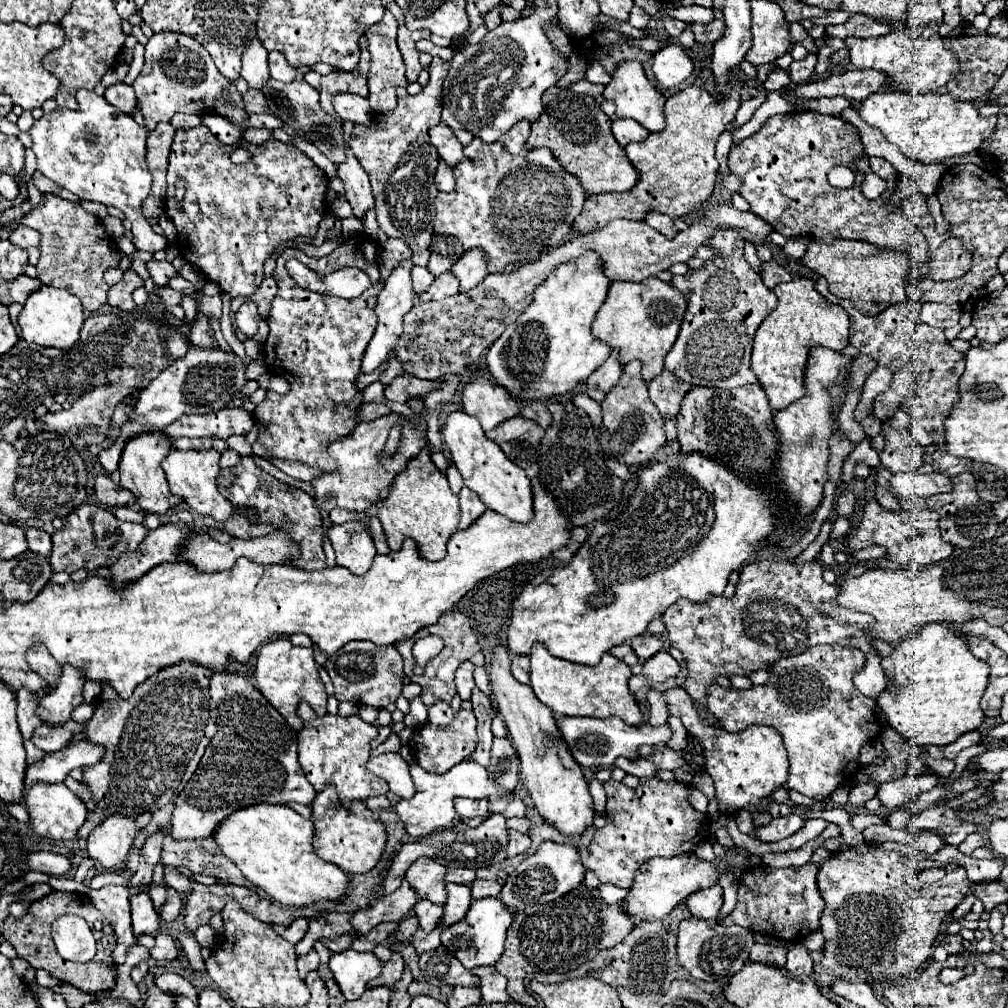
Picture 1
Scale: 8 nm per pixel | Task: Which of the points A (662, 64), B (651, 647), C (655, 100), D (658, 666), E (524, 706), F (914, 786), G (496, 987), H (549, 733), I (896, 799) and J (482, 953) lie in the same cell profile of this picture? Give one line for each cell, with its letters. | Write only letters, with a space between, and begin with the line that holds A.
A
B
C
D
E H
F I
G
J

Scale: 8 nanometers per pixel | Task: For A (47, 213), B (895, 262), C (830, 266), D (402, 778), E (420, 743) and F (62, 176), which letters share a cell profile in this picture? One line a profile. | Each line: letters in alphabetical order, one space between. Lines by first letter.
A
B C
D
E
F

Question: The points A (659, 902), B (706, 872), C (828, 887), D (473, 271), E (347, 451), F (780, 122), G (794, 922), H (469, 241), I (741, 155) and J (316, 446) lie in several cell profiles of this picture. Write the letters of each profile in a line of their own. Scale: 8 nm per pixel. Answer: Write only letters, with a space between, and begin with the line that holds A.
A B
C
D
E
F I
G
H
J

